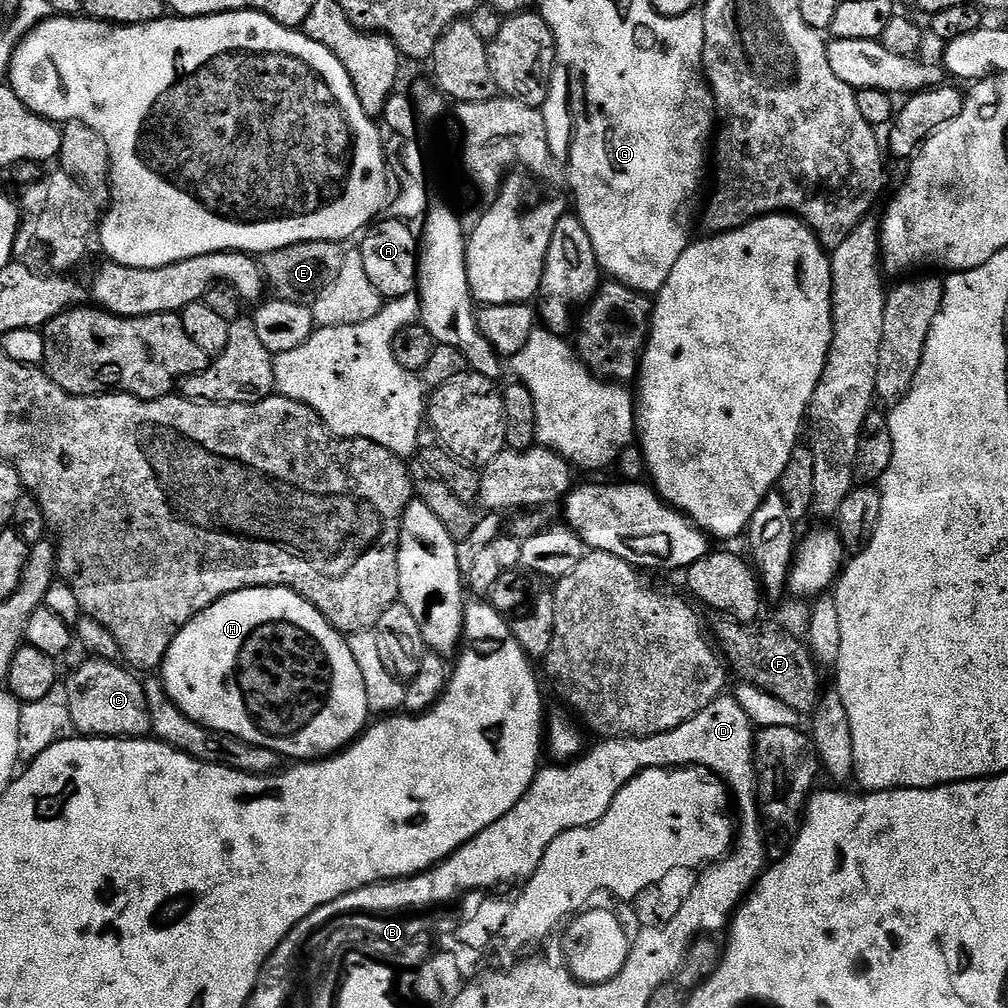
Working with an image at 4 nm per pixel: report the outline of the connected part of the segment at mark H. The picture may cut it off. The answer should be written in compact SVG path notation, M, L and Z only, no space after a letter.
M247 588L230 594L214 602L206 610L202 610L202 614L195 616L174 638L162 665L162 679L168 696L194 722L205 724L216 732L225 732L228 736L235 736L237 740L245 740L248 744L266 746L282 758L293 756L291 759L296 762L311 762L344 751L349 744L359 740L360 733L370 724L366 685L362 683L362 673L358 671L358 666L354 663L354 654L350 654L347 639L313 604L306 602L306 598L302 598L289 588Z

